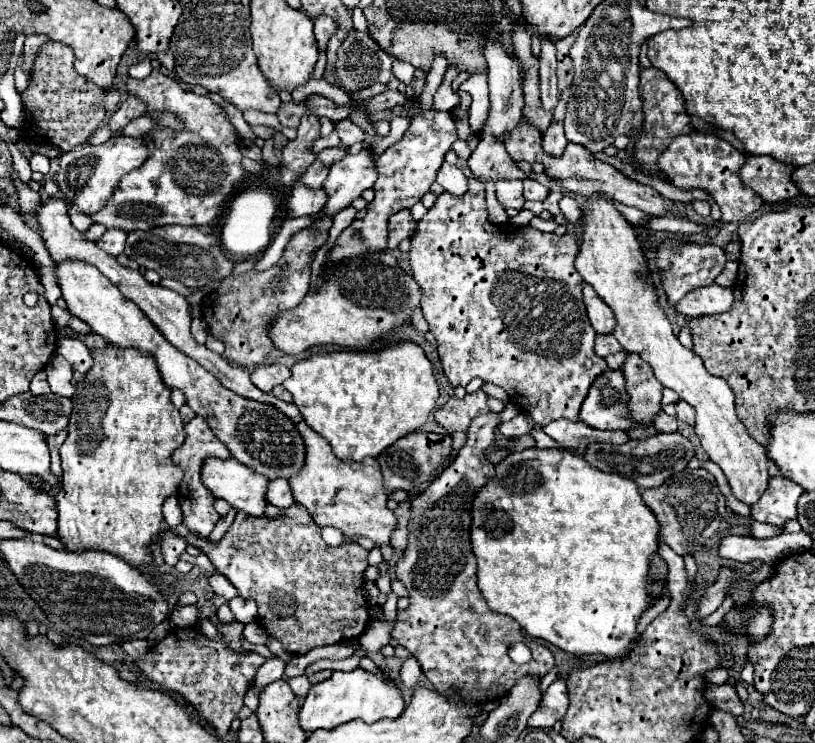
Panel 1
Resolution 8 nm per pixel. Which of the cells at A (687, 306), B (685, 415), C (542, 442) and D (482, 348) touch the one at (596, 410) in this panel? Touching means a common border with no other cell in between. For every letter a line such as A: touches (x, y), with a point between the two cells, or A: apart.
A: apart
B: apart
C: apart
D: touches (587, 392)

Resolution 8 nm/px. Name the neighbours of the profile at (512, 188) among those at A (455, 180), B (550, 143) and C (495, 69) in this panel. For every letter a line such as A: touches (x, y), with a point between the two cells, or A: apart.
A: apart
B: apart
C: touches (509, 179)

